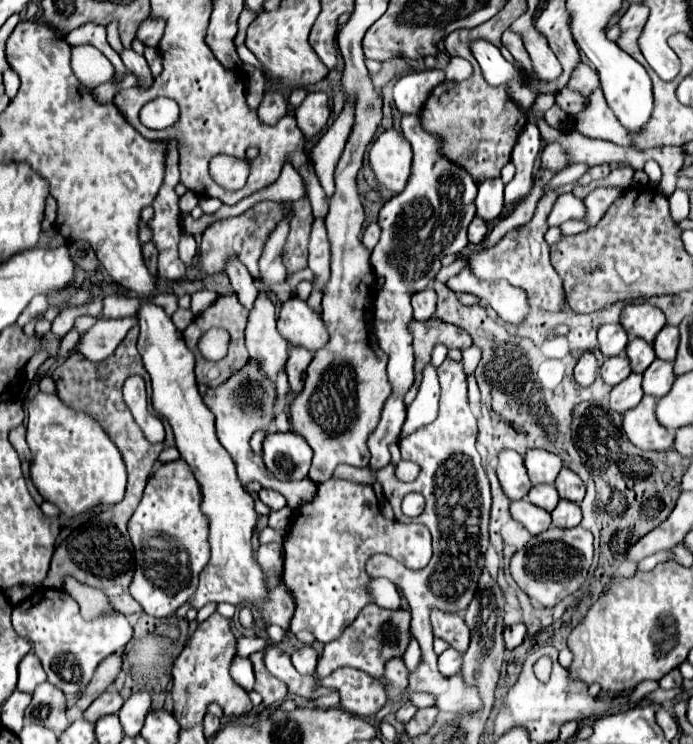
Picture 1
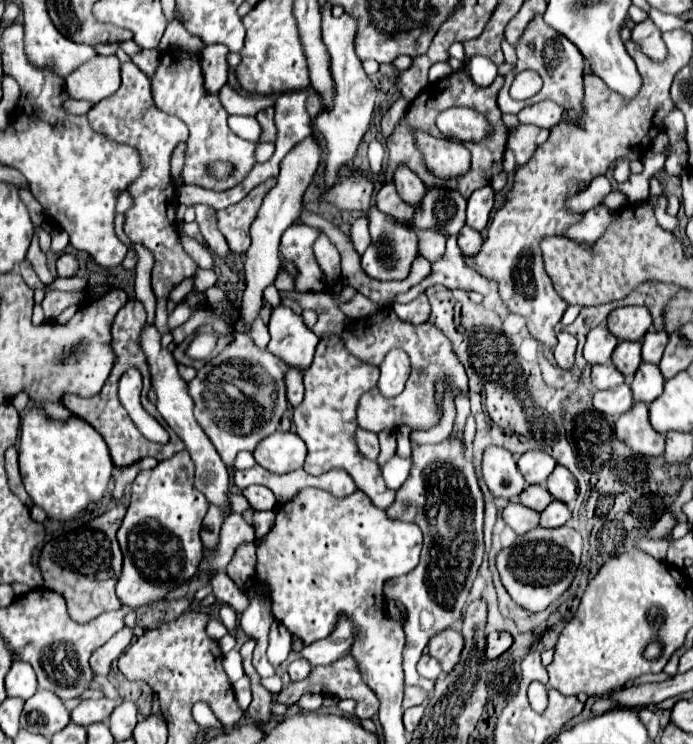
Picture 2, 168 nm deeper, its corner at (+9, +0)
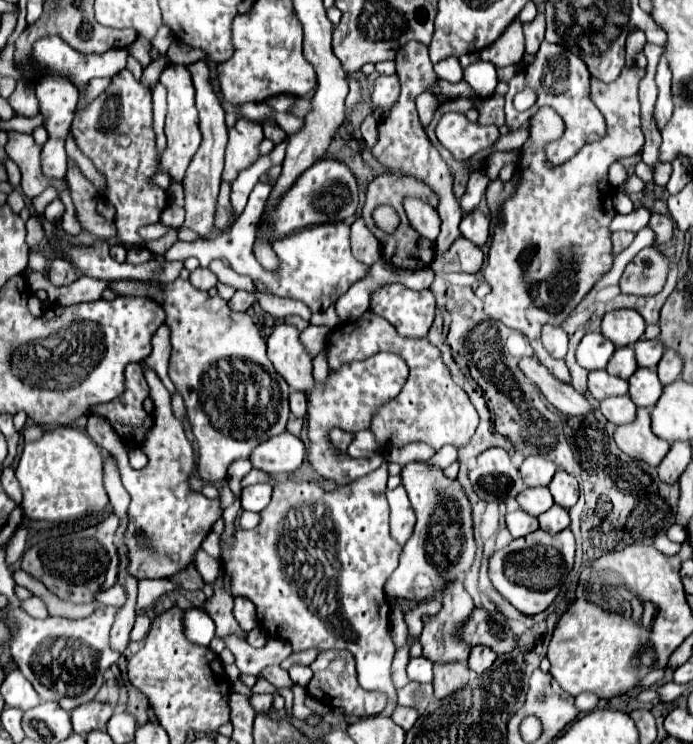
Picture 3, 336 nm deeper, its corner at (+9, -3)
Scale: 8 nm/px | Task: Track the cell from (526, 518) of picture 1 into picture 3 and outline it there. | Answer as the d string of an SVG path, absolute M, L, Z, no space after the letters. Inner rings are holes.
M517 509L513 513L507 513L507 529L517 539L517 537L523 537L523 535L529 535L529 533L537 531L539 523L537 523L535 517L525 513L523 509Z

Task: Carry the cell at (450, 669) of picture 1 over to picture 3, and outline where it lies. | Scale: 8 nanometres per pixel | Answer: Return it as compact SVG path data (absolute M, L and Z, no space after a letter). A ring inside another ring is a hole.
M425 657L411 659L407 665L407 675L411 681L419 683L431 683L433 681L433 665Z

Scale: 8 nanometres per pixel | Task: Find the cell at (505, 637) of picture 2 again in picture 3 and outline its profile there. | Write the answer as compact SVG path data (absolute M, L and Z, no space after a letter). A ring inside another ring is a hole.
M473 647L469 653L469 669L475 671L477 675L481 675L485 669L489 669L493 665L493 661L497 659L497 655L489 649L489 647Z

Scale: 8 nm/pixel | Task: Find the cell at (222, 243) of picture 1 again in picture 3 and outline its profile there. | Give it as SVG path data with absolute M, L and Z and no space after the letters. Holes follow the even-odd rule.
M221 183L217 209L215 209L215 229L223 231L231 219L231 203L229 203L229 183Z

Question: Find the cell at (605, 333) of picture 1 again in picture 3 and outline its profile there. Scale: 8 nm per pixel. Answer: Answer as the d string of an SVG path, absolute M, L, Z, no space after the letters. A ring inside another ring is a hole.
M595 331L595 333L587 333L581 339L575 357L583 369L595 371L595 369L605 369L613 351L615 351L615 345L609 339L605 339L599 331Z

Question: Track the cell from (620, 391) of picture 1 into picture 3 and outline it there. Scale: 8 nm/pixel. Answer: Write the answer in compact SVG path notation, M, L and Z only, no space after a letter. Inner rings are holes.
M629 395L621 397L609 397L601 401L601 413L607 417L607 421L615 425L631 423L637 415L637 405L629 399Z

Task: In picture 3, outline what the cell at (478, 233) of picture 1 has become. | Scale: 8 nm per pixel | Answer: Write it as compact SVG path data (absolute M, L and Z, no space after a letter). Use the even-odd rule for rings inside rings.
M465 237L455 239L453 245L431 263L435 275L455 273L455 271L479 273L481 267L483 267L483 251L477 245L469 243Z

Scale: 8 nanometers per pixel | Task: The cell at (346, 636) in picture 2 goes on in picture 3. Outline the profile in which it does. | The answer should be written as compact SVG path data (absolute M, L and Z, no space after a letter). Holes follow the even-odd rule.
M313 649L301 651L301 653L291 653L291 655L281 663L281 667L283 667L283 669L289 669L291 665L311 665L315 657L317 657L317 651L313 651Z

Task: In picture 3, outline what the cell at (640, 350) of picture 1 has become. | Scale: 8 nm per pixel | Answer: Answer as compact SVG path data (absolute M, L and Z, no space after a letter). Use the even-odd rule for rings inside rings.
M621 347L613 353L613 357L609 359L607 365L607 373L621 377L621 379L629 379L629 375L633 375L633 371L637 369L635 363L635 351L631 347Z

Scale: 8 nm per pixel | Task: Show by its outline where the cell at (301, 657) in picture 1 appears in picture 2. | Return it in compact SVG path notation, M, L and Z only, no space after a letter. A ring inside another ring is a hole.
M295 658L289 664L289 676L291 676L291 680L303 680L305 676L309 676L309 672L311 672L311 664L305 658Z

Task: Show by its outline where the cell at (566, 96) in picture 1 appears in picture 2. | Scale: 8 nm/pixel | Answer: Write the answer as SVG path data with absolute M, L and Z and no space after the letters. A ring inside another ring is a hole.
M551 100L537 102L529 108L523 108L517 116L521 124L535 124L541 128L553 128L563 118L563 108L559 104L553 104Z

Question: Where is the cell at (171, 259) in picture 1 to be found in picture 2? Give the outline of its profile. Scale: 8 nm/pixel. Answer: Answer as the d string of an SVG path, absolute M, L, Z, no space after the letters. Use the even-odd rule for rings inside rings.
M125 62L121 64L121 88L107 96L105 100L97 102L89 112L89 124L109 136L111 140L117 140L121 144L129 144L133 148L139 150L141 154L141 162L145 162L145 172L139 180L135 180L129 188L129 194L133 198L133 208L125 214L125 234L131 240L131 244L143 244L147 250L151 250L155 264L153 264L153 292L157 296L157 316L155 316L155 324L157 328L161 328L161 332L169 332L167 328L167 308L165 308L165 298L167 294L173 290L173 286L177 286L179 282L183 282L185 278L191 278L195 274L197 264L183 252L179 234L177 234L177 192L175 186L171 182L171 174L169 174L169 158L173 148L179 142L185 142L189 136L189 130L185 128L185 124L181 120L177 120L175 116L157 112L157 108L153 108L151 102L151 80L147 74L143 74L133 62Z

